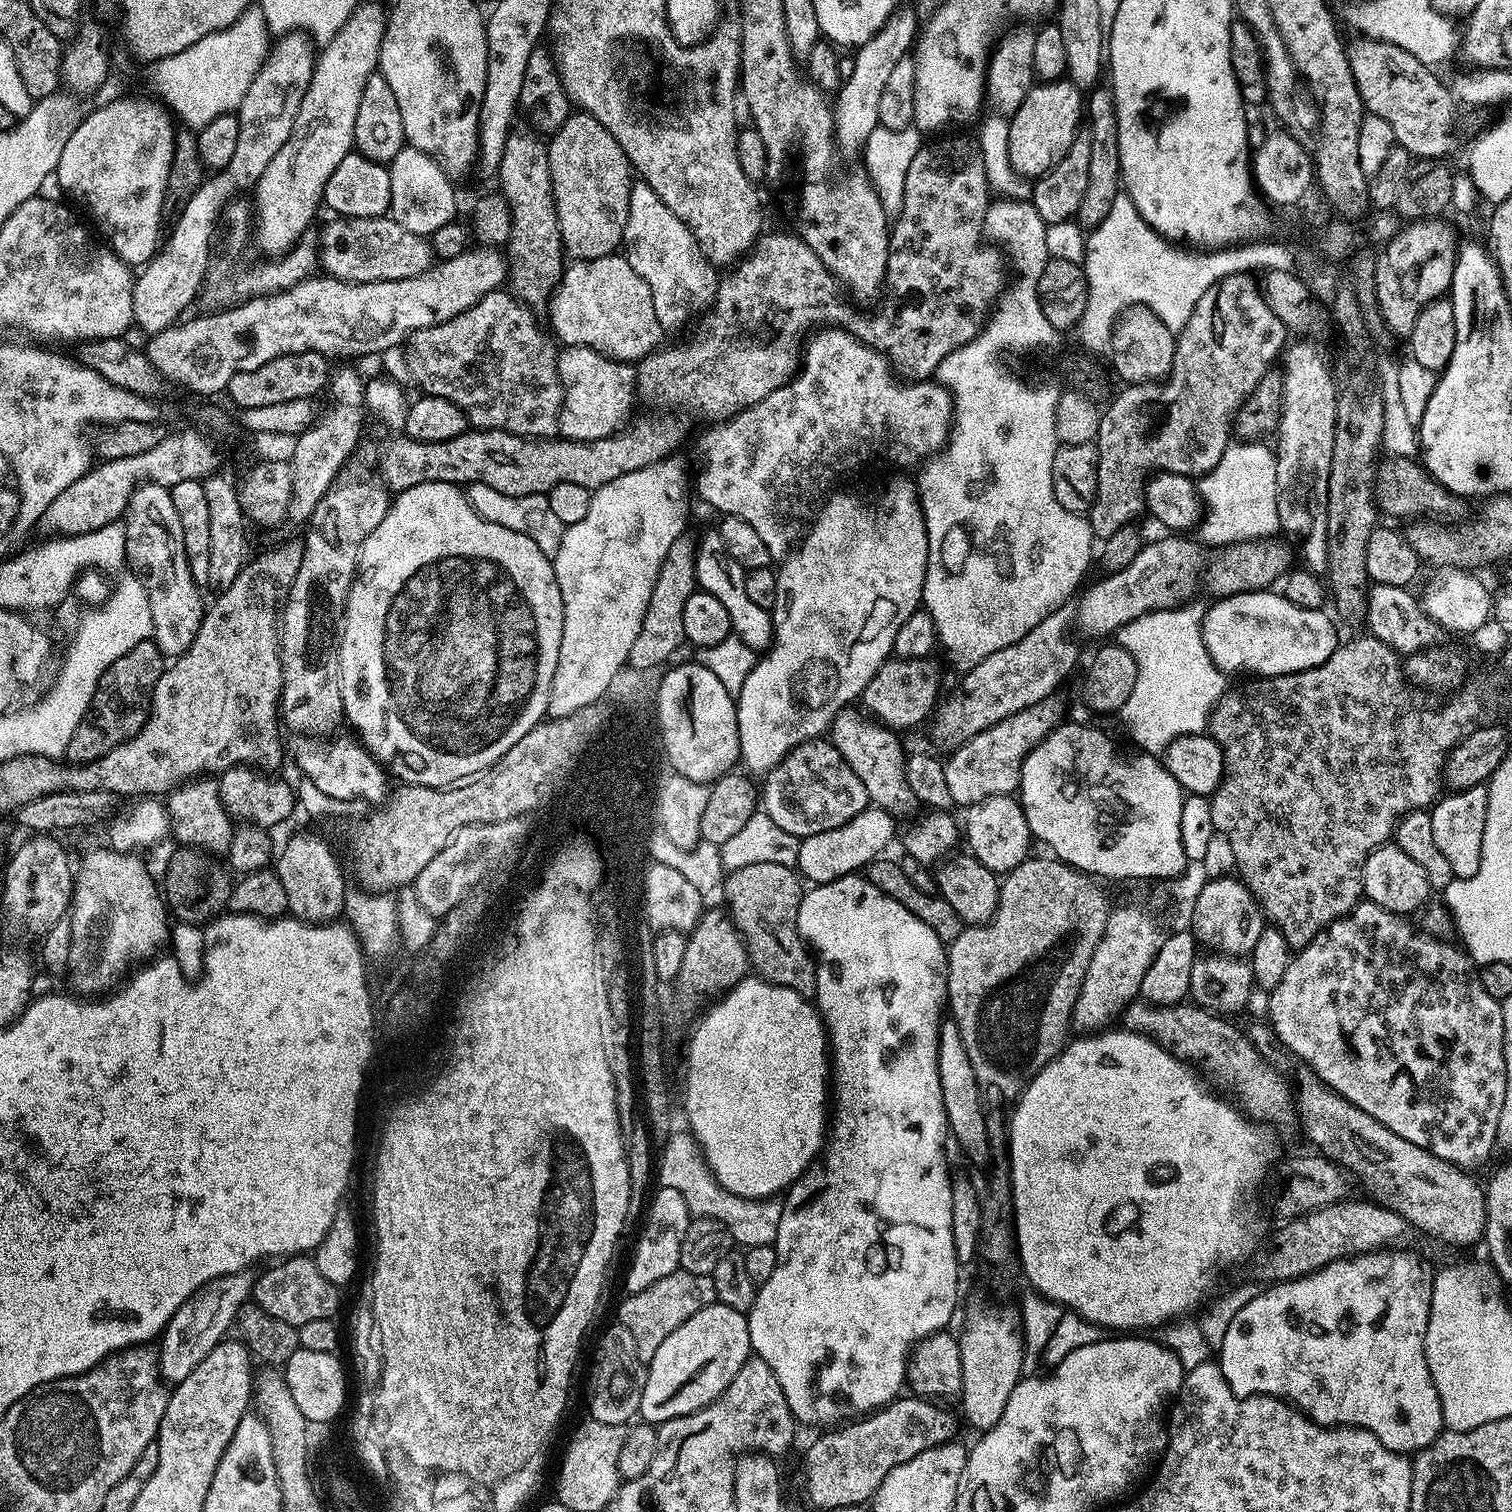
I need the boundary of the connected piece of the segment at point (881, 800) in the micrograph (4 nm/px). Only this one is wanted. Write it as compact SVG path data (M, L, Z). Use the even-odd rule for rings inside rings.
M849 706L843 708L836 716L830 729L830 742L842 754L844 761L858 774L862 786L866 786L869 801L877 808L883 808L891 814L908 812L917 807L917 800L907 784L905 772L906 751L900 745L895 731L889 730L882 724L876 723L863 711Z

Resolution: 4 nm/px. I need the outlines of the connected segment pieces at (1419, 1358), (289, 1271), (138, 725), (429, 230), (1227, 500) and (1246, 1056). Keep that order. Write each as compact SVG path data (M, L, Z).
M1381 1250L1379 1252L1366 1252L1362 1256L1350 1256L1347 1260L1335 1260L1325 1268L1320 1268L1308 1276L1300 1276L1296 1280L1285 1280L1265 1287L1252 1302L1234 1314L1233 1321L1226 1331L1226 1336L1218 1347L1218 1363L1220 1372L1226 1378L1230 1390L1236 1396L1277 1396L1286 1400L1293 1408L1304 1413L1315 1424L1323 1428L1365 1428L1373 1432L1390 1450L1401 1454L1415 1454L1430 1446L1440 1433L1445 1431L1446 1425L1442 1414L1442 1402L1438 1398L1438 1390L1434 1386L1434 1378L1430 1372L1428 1359L1424 1353L1426 1330L1430 1318L1432 1305L1433 1273L1412 1252L1396 1252L1400 1250Z
M292 1254L281 1259L273 1268L265 1270L261 1276L255 1277L251 1299L270 1318L278 1318L282 1322L290 1322L300 1329L306 1322L315 1322L317 1318L333 1319L340 1308L340 1296L337 1285L326 1282L318 1270L315 1259L308 1254Z
M151 638L138 642L134 650L122 654L122 658L118 658L118 662L114 662L102 674L88 713L84 715L83 722L72 729L67 759L81 766L90 764L134 738L148 720L148 712L152 708L152 691L165 667L166 657Z
M405 146L390 161L388 173L390 174L390 202L392 203L390 216L398 222L398 226L406 226L406 230L428 238L442 226L453 223L457 219L456 192L452 189L453 181L448 173L443 172L425 152Z
M1232 442L1229 443L1227 450L1222 454L1222 462L1214 466L1198 480L1198 500L1202 505L1202 519L1199 521L1200 536L1208 544L1220 544L1216 546L1227 546L1229 544L1242 544L1246 540L1263 540L1272 538L1280 532L1280 523L1278 522L1278 502L1276 501L1276 453L1271 447L1268 448L1264 442Z
M1137 998L1124 1008L1123 1020L1123 1031L1152 1037L1157 1044L1162 1045L1166 1051L1174 1053L1178 1059L1191 1062L1209 1077L1212 1075L1221 1084L1219 1085L1221 1089L1232 1088L1231 1095L1235 1103L1253 1121L1263 1122L1269 1126L1297 1123L1298 1113L1289 1081L1288 1084L1284 1081L1284 1076L1280 1073L1281 1069L1271 1064L1252 1045L1247 1035L1241 1029L1239 1032L1228 1021L1231 1019L1209 1012L1207 1008L1201 1008L1195 1002L1149 1004L1147 1000Z

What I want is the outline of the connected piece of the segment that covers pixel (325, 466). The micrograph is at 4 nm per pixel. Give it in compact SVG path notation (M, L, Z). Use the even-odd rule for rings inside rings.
M340 368L331 373L330 383L326 389L327 395L332 395L328 409L310 425L304 433L295 437L290 455L294 490L292 501L288 507L287 523L307 525L309 518L314 514L318 502L332 485L336 483L345 464L353 459L356 447L360 444L360 431L364 428L366 409L364 405L365 377L360 377L352 368Z

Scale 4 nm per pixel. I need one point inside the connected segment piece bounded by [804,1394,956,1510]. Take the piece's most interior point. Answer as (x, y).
(845, 1467)

